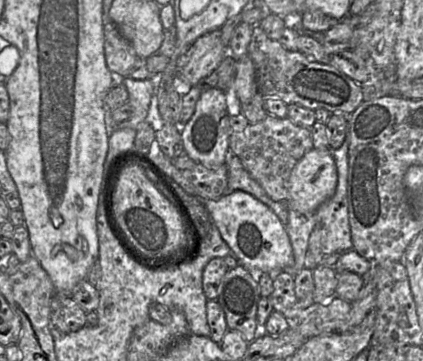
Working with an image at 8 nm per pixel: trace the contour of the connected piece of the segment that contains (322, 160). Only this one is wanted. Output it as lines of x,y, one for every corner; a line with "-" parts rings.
312,148
304,154
292,170
289,179
287,206
301,214
314,214
321,204
330,199
337,187
338,174
332,151

